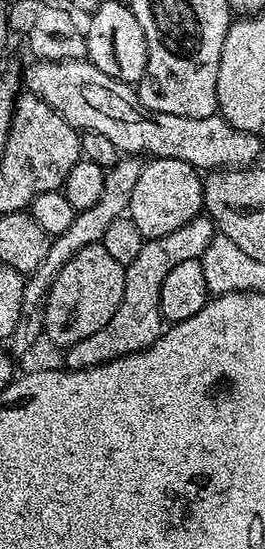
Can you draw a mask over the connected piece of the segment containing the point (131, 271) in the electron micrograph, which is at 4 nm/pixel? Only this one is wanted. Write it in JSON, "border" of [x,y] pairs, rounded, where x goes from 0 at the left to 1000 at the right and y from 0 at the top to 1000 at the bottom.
{"border":[[[751,388],[736,399],[642,426],[600,435],[547,437],[513,475],[472,488],[468,541],[453,548],[453,563],[438,563],[423,585],[408,585],[392,599],[257,634],[245,641],[245,667],[264,672],[374,668],[381,661],[419,661],[426,654],[506,647],[574,630],[619,601],[619,583],[604,570],[604,526],[615,525],[634,497],[649,497],[649,490],[664,490],[679,475],[758,472],[811,426],[808,401]]]}

